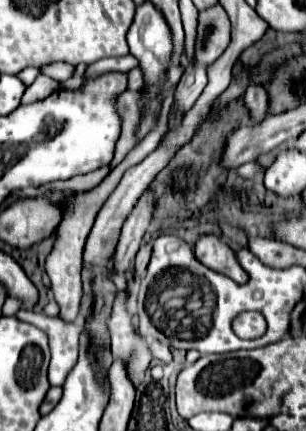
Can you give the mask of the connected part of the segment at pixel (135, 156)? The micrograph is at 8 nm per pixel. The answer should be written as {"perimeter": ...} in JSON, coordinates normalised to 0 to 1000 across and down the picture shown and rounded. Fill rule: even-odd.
{"perimeter":[[[575,200],[559,206],[536,230],[523,271],[503,302],[454,329],[415,357],[408,369],[356,401],[363,411],[350,411],[330,429],[317,429],[291,448],[265,448],[265,452],[225,457],[212,466],[212,499],[206,499],[199,527],[186,531],[186,559],[180,559],[180,573],[173,573],[173,582],[167,582],[167,592],[154,596],[154,610],[147,610],[160,652],[167,652],[167,675],[180,684],[180,698],[199,712],[199,740],[212,740],[212,745],[245,745],[252,731],[258,731],[258,703],[265,703],[265,587],[271,587],[271,573],[278,573],[278,555],[284,555],[284,545],[291,545],[291,536],[304,527],[310,499],[330,485],[330,476],[343,471],[343,462],[369,448],[369,439],[382,434],[382,425],[395,420],[408,397],[458,378],[487,355],[513,343],[523,323],[546,304],[549,265],[565,239],[572,206]]]}

